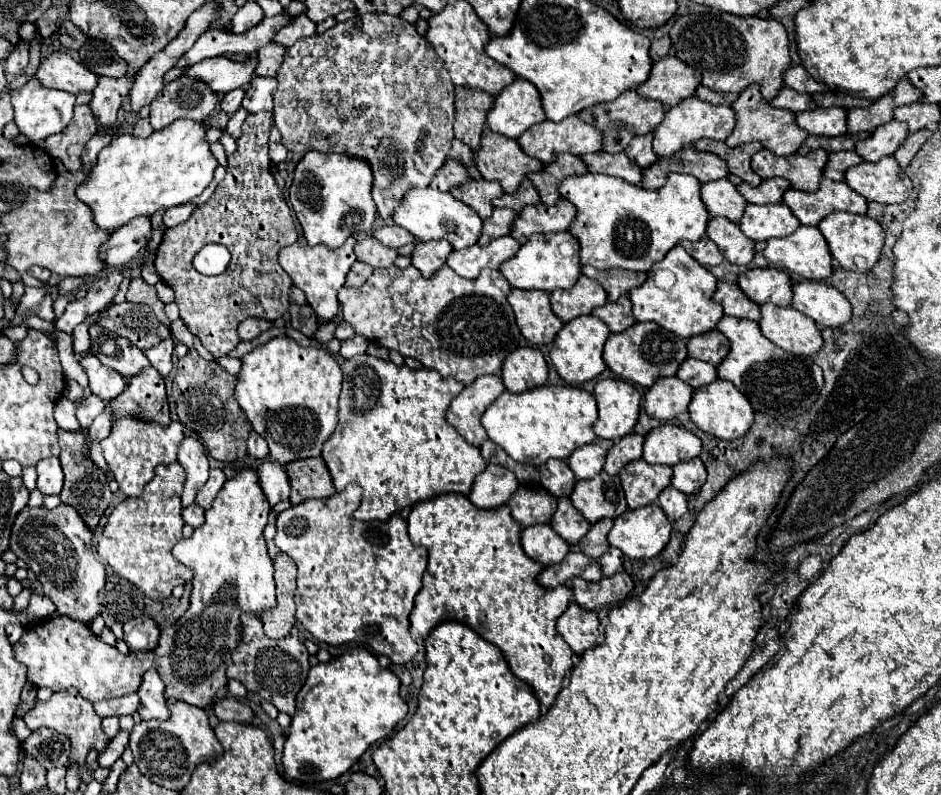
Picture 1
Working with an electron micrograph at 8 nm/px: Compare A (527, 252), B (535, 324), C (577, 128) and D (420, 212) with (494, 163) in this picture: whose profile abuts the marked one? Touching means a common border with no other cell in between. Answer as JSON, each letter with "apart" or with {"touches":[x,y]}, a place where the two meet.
{"A":"apart","B":"apart","C":{"touches":[528,154]},"D":"apart"}

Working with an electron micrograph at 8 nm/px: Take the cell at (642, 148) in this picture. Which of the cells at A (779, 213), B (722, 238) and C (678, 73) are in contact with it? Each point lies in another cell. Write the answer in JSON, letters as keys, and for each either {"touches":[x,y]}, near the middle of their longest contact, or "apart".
{"A":"apart","B":"apart","C":"apart"}

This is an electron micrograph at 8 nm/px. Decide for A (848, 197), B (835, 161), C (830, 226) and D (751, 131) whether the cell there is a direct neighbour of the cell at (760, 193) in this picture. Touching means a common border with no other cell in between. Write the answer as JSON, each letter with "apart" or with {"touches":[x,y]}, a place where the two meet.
{"A":{"touches":[784,194]},"B":"apart","C":"apart","D":"apart"}

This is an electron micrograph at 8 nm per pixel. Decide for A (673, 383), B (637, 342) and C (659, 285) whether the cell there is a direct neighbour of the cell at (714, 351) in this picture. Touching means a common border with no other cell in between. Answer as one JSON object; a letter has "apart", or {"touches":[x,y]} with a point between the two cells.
{"A":"apart","B":{"touches":[686,348]},"C":{"touches":[701,334]}}

